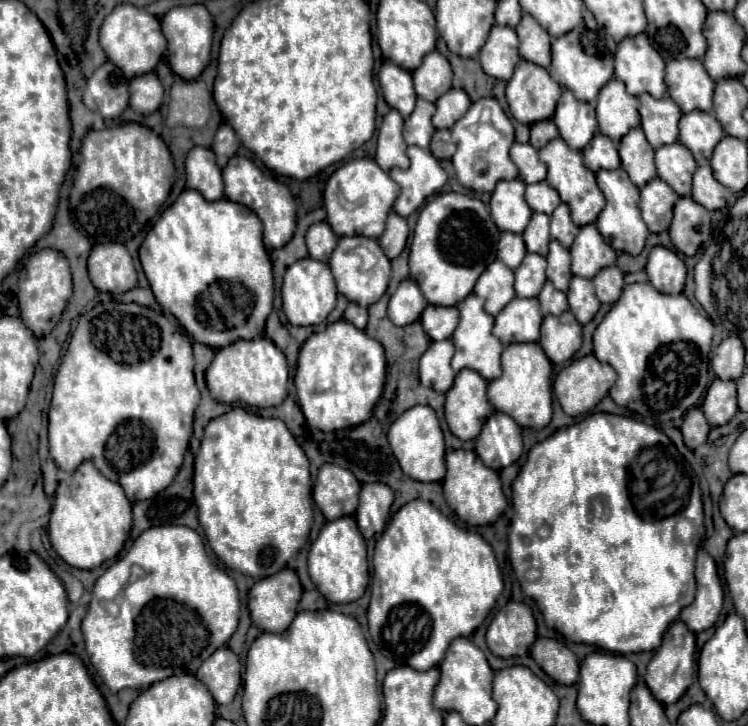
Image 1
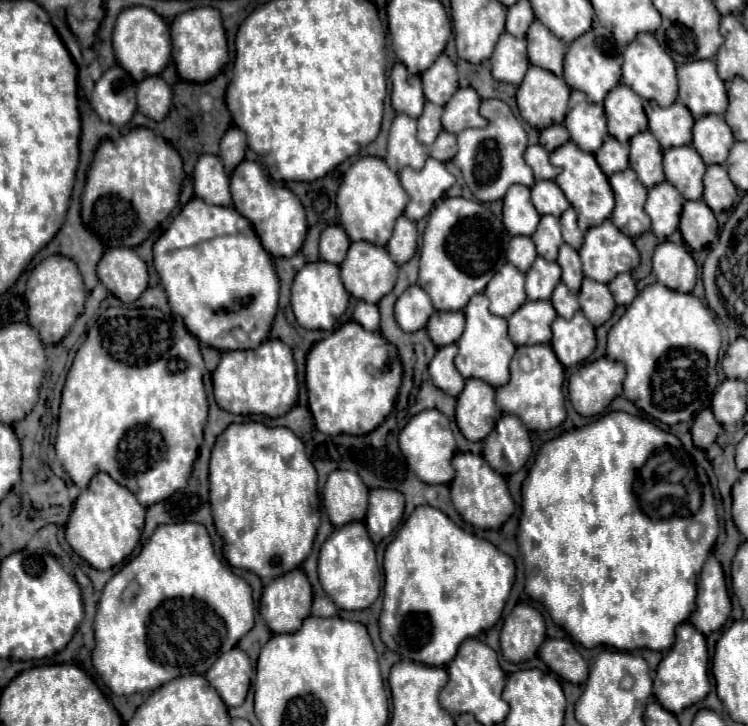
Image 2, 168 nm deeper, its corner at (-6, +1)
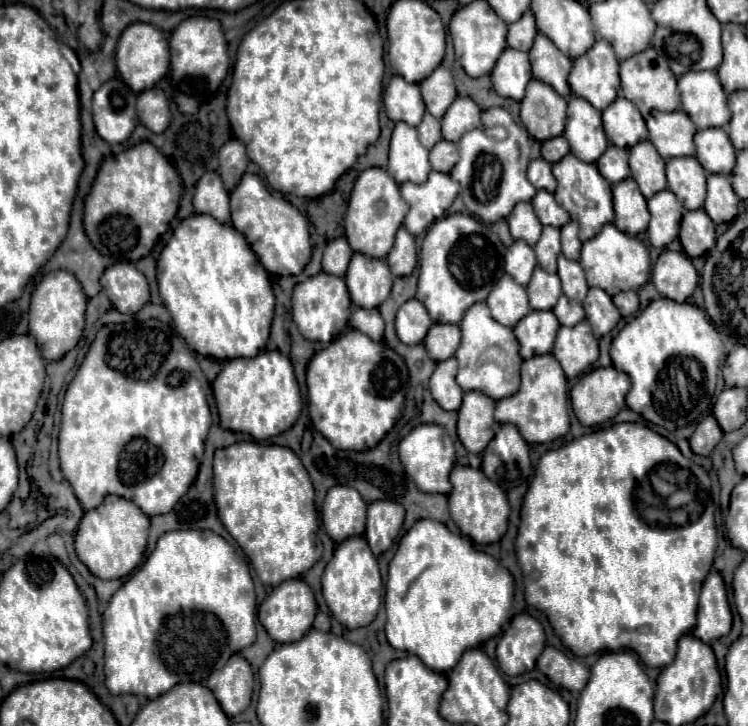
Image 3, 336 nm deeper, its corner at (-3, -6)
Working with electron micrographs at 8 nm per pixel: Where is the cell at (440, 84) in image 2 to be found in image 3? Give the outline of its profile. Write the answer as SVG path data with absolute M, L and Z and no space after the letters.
M439 66L419 86L421 86L421 94L423 94L423 100L425 100L427 112L431 112L435 118L441 120L445 110L457 98L457 88L455 88L451 72L447 68Z

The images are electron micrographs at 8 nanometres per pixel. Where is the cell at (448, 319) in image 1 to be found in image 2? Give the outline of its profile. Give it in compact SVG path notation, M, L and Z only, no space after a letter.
M436 311L426 327L430 339L436 347L456 343L464 331L464 313L462 311Z

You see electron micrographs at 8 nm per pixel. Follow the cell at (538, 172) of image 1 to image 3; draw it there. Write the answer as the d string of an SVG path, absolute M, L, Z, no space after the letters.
M543 158L531 160L529 170L527 170L527 178L529 178L529 182L531 182L537 190L555 192L555 188L557 188L557 180L555 180L553 174L551 174L551 166L549 166L549 162L545 162Z

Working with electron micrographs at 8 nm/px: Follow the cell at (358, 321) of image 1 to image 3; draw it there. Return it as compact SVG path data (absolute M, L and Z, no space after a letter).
M355 308L353 314L351 314L349 324L351 324L355 330L361 330L361 332L367 334L369 338L373 338L375 342L381 342L381 340L383 340L385 322L383 322L379 310L361 310L361 308Z

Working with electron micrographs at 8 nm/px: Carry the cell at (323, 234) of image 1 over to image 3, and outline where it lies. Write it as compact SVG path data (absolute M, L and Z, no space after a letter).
M337 238L329 242L323 252L323 272L333 276L345 276L351 256L353 256L353 250L347 238Z

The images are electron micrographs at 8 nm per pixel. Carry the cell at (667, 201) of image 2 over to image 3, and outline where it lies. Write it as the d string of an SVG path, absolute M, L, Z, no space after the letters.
M663 190L661 194L655 194L649 200L651 222L649 222L647 234L649 234L649 242L655 248L665 248L669 242L677 238L683 210L685 208L681 206L681 202L677 202L671 190Z

